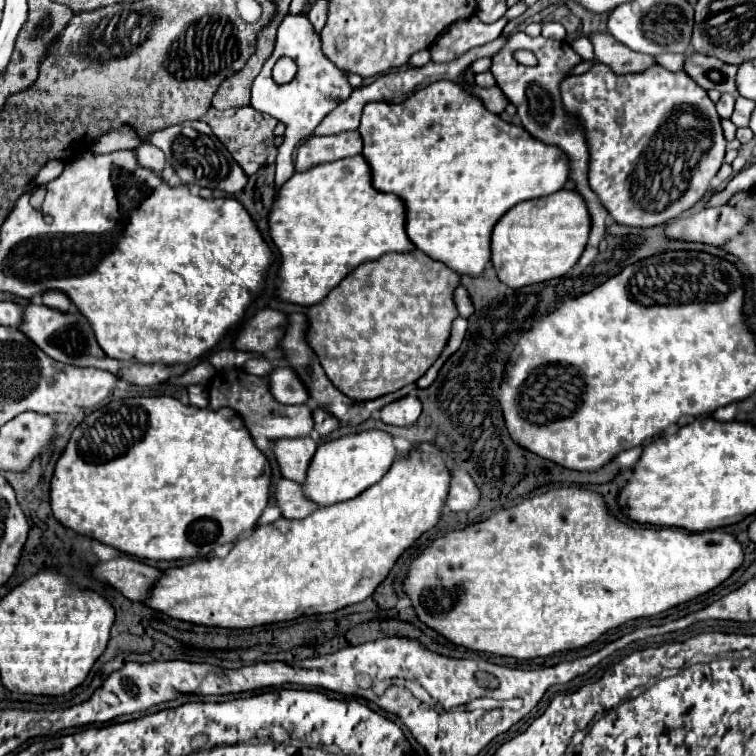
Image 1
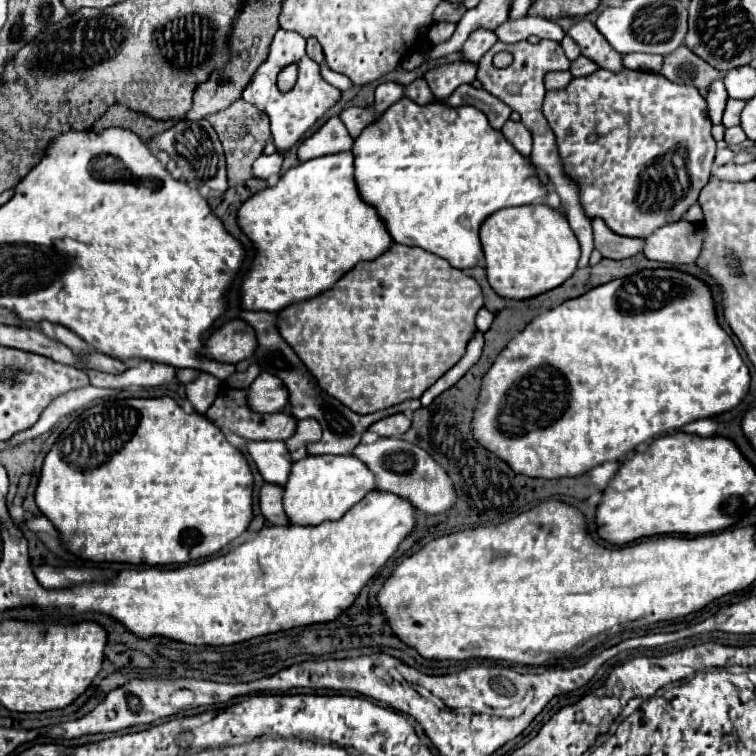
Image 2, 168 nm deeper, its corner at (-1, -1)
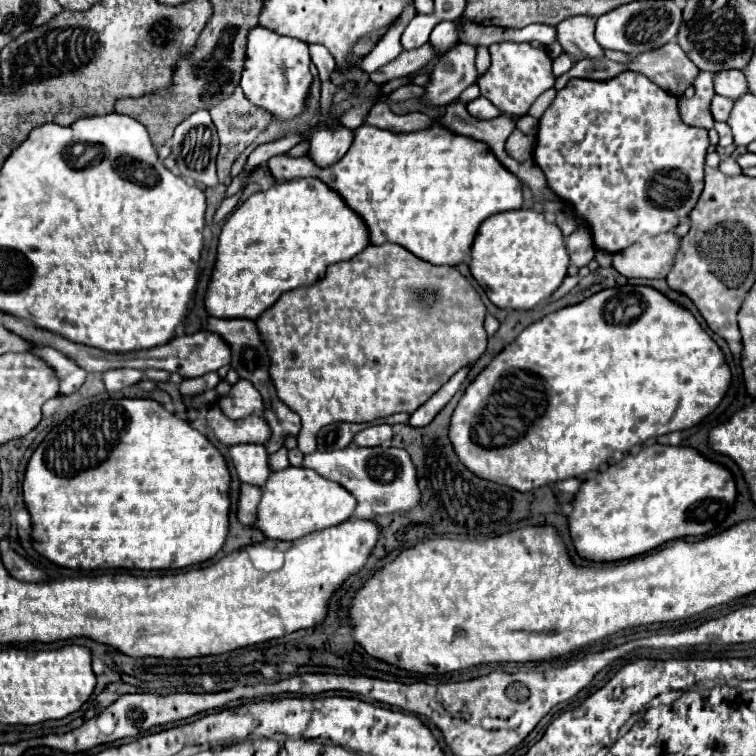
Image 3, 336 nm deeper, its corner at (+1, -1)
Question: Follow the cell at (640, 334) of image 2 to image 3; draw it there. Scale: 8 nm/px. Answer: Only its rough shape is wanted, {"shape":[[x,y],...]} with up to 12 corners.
{"shape":[[648,286],[530,324],[448,438],[518,492],[688,430],[730,386]]}

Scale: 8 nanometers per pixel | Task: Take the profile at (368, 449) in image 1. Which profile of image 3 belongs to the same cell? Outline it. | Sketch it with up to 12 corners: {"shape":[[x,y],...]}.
{"shape":[[314,470],[272,472],[254,530],[298,540],[346,522],[356,500]]}

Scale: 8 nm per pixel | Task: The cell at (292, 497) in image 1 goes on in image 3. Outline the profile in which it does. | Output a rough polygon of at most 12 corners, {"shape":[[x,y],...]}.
{"shape":[[240,486],[238,520],[252,524],[260,502],[258,486]]}

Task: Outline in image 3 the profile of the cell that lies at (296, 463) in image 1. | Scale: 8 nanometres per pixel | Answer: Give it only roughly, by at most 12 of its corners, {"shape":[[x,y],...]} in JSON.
{"shape":[[236,444],[228,458],[240,482],[264,486],[268,454],[262,444]]}

